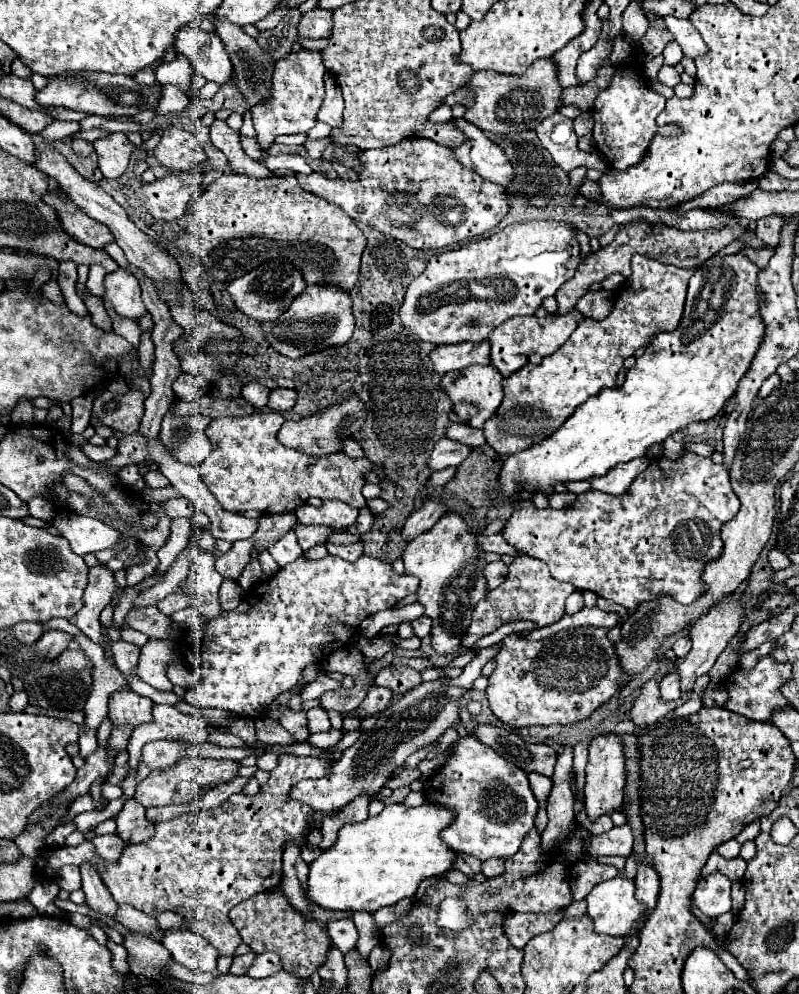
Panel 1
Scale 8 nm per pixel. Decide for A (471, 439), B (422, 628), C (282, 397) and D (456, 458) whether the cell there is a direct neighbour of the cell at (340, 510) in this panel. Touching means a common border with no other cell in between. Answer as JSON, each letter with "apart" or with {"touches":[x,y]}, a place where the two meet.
{"A":"apart","B":"apart","C":"apart","D":"apart"}

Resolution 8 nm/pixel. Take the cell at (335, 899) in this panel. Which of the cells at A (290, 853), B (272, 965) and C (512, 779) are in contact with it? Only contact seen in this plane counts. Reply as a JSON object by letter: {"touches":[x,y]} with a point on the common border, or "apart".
{"A":{"touches":[318,904]},"B":"apart","C":{"touches":[444,826]}}

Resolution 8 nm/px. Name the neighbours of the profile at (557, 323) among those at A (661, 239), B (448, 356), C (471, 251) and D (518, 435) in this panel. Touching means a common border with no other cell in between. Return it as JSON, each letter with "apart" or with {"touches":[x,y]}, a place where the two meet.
{"A":{"touches":[564,313]},"B":{"touches":[489,351]},"C":{"touches":[509,319]},"D":{"touches":[546,354]}}

